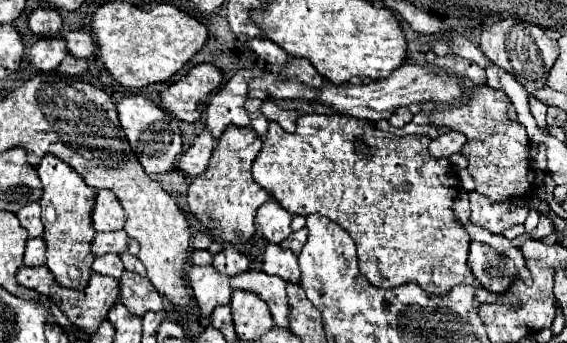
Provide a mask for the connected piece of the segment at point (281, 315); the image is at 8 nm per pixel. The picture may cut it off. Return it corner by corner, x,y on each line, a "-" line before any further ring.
248,271
246,275
236,275
230,279
232,289
246,289
254,291
256,295
262,295
262,299
268,303
272,319
278,327
288,327
288,297
286,297
286,281
278,277
270,277
262,271

